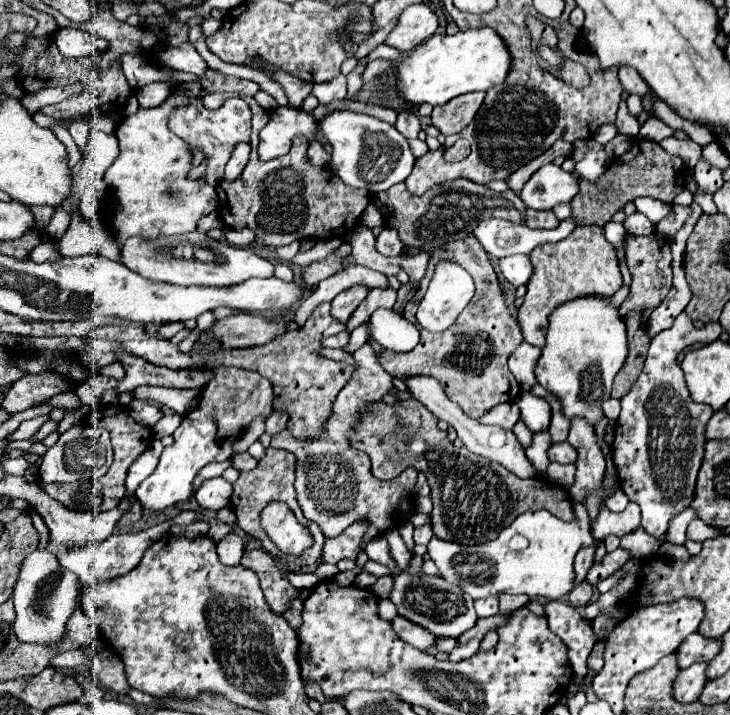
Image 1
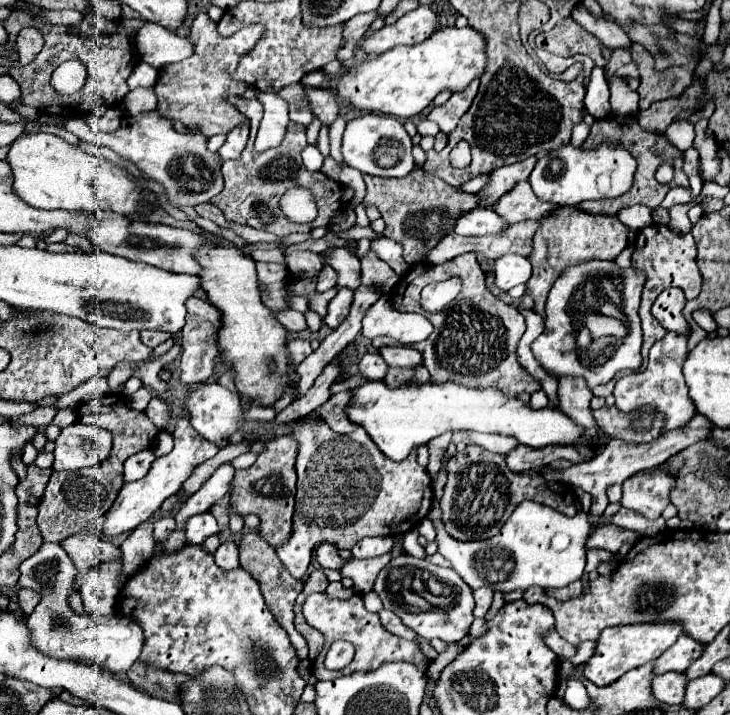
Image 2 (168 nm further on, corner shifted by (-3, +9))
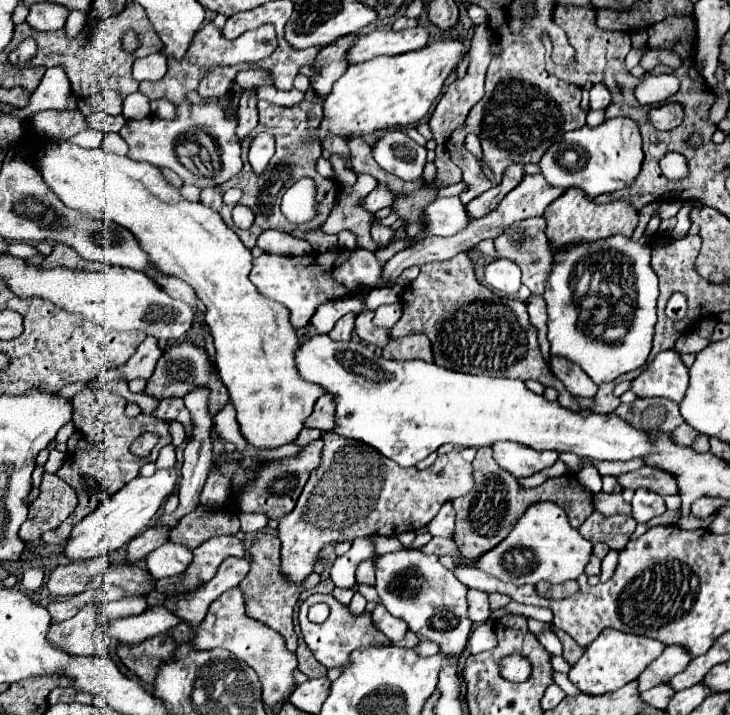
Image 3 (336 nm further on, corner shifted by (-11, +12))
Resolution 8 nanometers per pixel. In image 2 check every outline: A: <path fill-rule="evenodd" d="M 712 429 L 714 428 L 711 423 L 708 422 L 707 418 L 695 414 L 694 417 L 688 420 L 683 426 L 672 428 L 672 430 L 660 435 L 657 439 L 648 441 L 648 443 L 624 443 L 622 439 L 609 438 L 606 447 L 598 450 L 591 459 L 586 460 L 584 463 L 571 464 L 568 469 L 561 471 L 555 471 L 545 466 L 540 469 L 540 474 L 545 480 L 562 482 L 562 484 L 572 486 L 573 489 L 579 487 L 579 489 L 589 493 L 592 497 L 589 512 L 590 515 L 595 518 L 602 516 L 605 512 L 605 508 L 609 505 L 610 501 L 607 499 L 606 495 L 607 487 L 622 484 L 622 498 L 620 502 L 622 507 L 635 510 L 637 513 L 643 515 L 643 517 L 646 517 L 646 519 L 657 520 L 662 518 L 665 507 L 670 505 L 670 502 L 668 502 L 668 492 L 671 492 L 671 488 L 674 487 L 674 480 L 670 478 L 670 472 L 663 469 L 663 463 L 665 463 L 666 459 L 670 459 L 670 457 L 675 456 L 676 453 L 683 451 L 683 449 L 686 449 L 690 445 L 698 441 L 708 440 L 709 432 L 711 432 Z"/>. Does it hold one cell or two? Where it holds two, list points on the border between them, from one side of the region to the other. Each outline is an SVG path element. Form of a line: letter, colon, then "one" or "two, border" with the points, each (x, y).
A: two, border (662, 468), (658, 466), (640, 470), (621, 483)

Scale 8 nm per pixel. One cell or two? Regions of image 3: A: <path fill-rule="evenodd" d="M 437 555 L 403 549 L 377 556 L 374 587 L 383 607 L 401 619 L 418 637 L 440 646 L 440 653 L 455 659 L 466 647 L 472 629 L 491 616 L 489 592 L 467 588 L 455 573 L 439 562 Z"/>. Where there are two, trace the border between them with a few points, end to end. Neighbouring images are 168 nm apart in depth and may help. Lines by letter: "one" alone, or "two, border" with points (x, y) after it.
A: two, border (469, 588), (466, 594), (467, 614), (475, 625)

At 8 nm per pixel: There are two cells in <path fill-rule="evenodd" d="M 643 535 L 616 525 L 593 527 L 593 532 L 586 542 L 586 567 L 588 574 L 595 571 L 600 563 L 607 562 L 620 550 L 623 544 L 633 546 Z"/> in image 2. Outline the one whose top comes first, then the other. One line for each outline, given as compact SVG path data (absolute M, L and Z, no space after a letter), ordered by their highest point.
M603 525L602 527L593 527L593 532L588 536L586 550L603 549L616 553L623 544L633 546L643 535L628 529L622 529L616 525Z
M590 549L586 550L586 567L584 567L584 571L588 574L595 571L600 563L607 562L612 559L614 553L610 551L604 551L603 549Z

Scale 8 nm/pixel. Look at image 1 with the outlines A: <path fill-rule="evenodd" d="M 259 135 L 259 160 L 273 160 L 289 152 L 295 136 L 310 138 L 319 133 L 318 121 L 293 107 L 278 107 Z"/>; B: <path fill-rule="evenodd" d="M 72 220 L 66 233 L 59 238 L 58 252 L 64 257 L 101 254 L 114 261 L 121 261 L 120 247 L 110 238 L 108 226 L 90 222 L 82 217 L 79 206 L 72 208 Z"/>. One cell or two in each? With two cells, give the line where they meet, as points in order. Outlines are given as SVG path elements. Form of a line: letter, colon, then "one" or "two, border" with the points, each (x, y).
A: one
B: one

